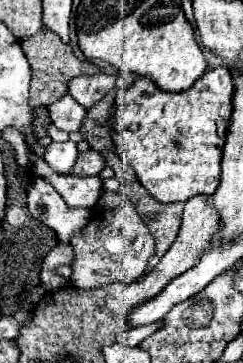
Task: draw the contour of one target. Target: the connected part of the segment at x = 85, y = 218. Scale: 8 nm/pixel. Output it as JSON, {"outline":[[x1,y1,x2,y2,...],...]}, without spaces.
{"outline":[[40,176,28,188,28,210,36,220,52,228,62,244,70,244,74,234,92,218,90,208,70,208,52,184]]}

